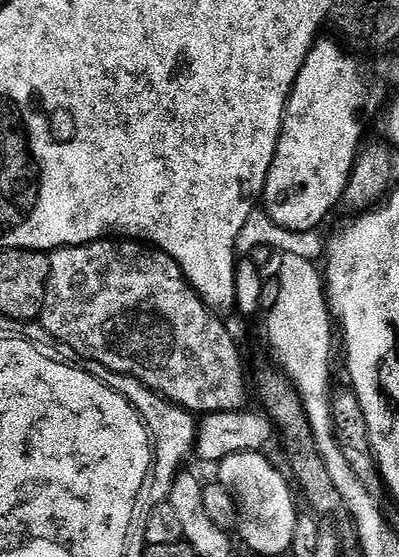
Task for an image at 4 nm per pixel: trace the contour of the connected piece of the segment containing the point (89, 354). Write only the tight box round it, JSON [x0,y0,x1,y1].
[40,237,247,413]

